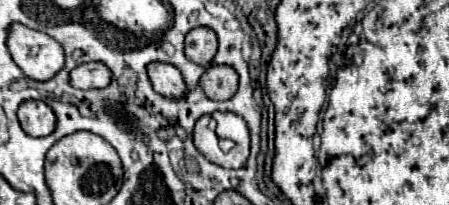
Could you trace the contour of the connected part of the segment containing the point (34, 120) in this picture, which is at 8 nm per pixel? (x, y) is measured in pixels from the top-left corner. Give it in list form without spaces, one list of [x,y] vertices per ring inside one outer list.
[[[25,101],[19,107],[19,123],[23,131],[31,137],[51,135],[57,127],[57,117],[49,105],[43,101]]]

